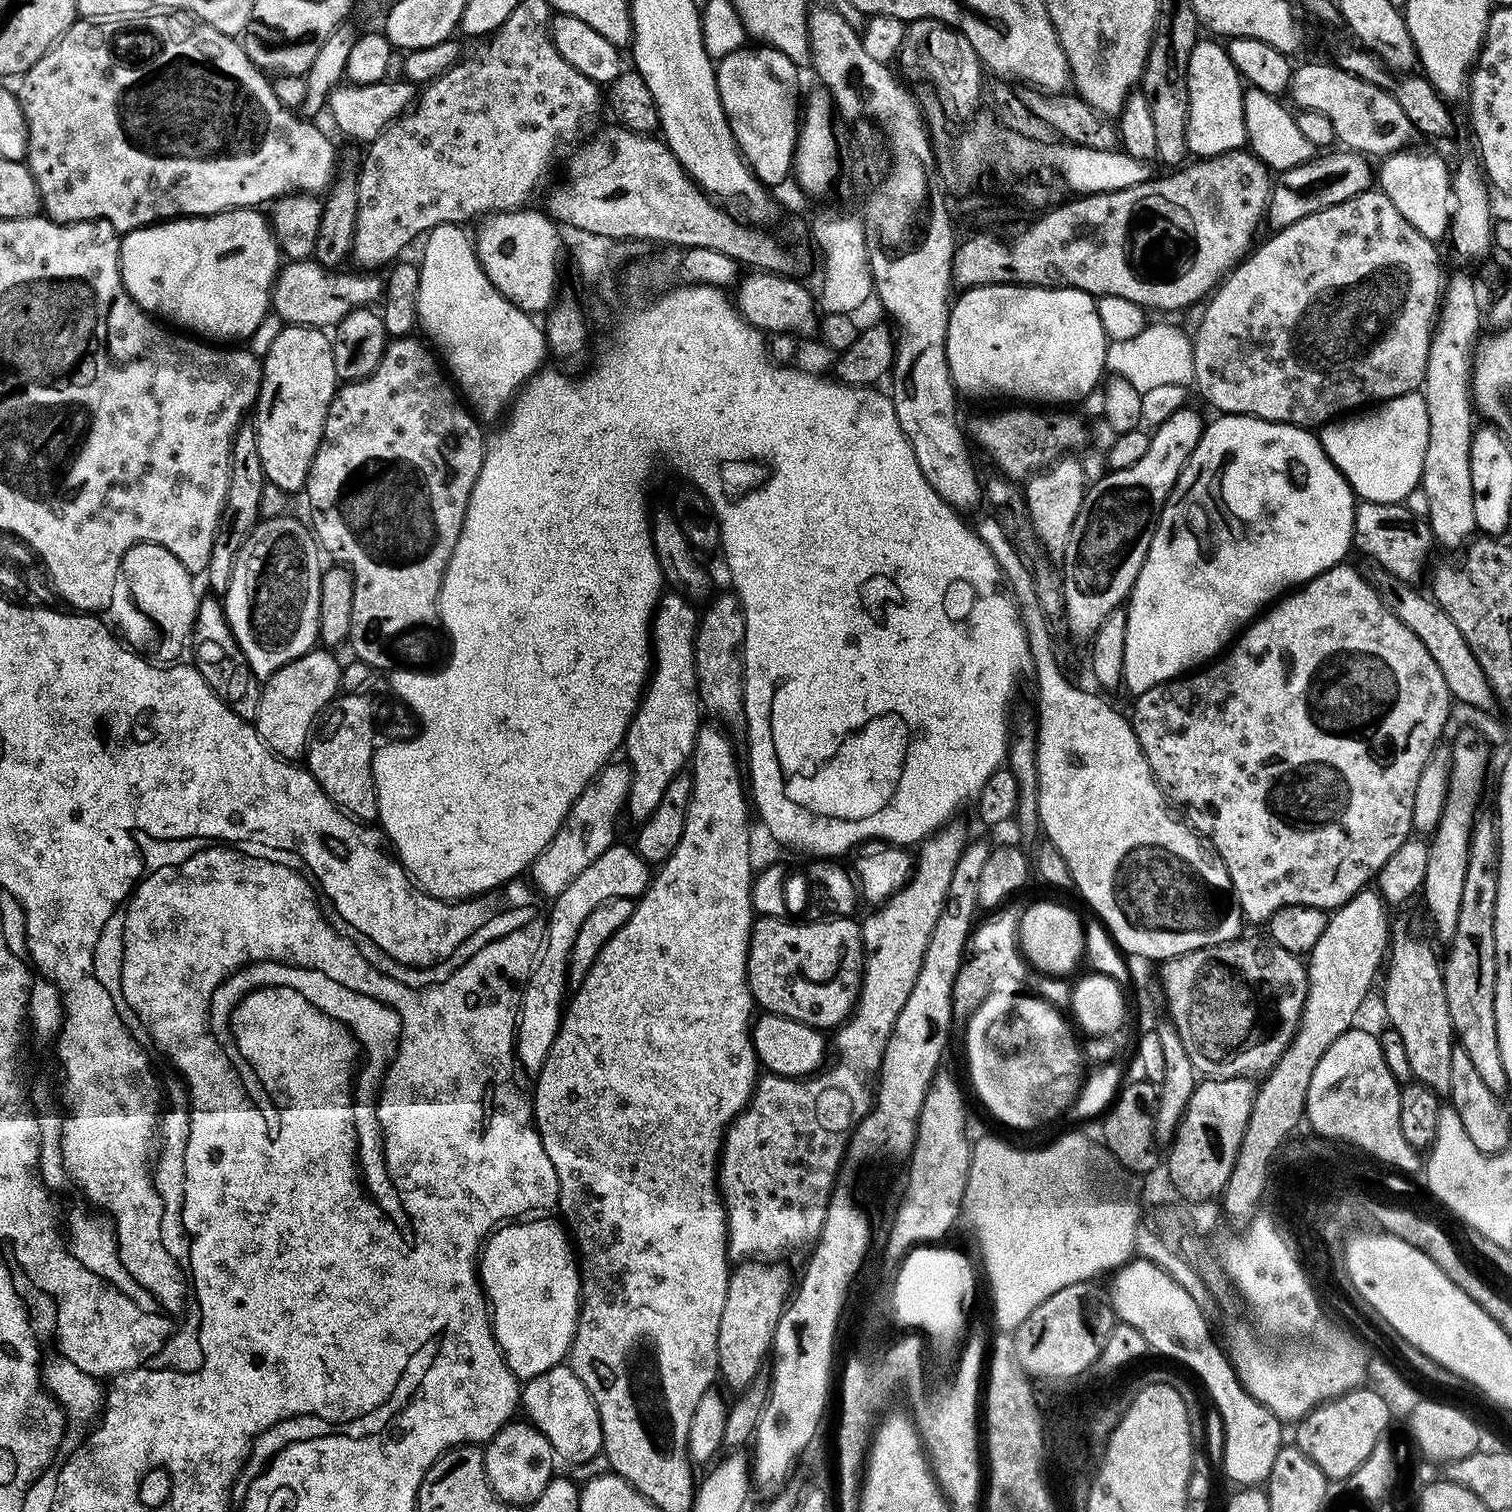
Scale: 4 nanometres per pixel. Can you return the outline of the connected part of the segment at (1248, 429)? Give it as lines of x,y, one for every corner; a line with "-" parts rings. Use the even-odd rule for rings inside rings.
1220,414
1217,420
1205,427
1198,446
1194,446
1194,454
1186,462
1180,472
1160,520
1156,523
1156,533
1150,542
1150,550
1146,554
1146,562
1142,562
1142,570
1138,574
1136,584
1132,587
1132,595
1126,601
1128,621
1126,622
1125,664
1123,687
1129,688
1132,694
1150,690
1154,686
1164,684
1167,680
1175,680
1215,661
1233,643
1234,637
1249,622
1257,619
1273,602
1281,599
1289,590
1313,580
1318,574
1330,570
1341,563
1353,547
1352,531
1358,497
1348,484
1348,479
1330,462
1326,450
1320,444
1320,437
1315,431
1300,428
1296,424
1279,424
1269,420
1259,420
1257,416
1233,416

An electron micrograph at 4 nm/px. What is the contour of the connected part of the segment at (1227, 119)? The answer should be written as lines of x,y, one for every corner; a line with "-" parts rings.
1197,39
1196,45
1190,50
1188,77
1186,78
1186,86
1188,87
1188,151
1196,158
1207,158
1209,156
1221,156
1227,152
1238,152
1248,143
1246,122
1244,121
1245,81
1234,66
1227,47
1215,39
1207,39

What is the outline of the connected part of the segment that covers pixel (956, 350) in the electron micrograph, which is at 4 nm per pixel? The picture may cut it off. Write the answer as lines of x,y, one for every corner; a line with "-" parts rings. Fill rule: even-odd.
987,284
981,288
969,288
961,291
955,297
948,314
948,365
952,382
961,393
968,396
1013,396
1016,402
1031,402
1036,406
1072,406
1072,403
1082,402
1098,388
1100,375
1105,375
1105,360
1110,341
1104,332
1100,315
1096,309
1096,300
1089,292
1077,288
1038,288
1023,284

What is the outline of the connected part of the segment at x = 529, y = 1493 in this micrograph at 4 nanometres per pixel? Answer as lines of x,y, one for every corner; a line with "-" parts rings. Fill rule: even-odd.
528,1422
516,1423
505,1424
483,1445
484,1465
488,1484
497,1498
509,1506
527,1506
535,1502
542,1490
546,1490
546,1486
552,1481
554,1455
550,1442
539,1429

